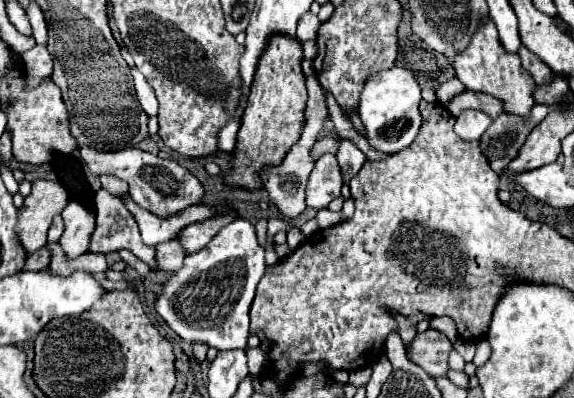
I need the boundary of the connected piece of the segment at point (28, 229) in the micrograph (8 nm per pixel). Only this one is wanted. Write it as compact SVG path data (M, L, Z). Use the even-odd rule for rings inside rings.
M34 180L30 196L18 212L18 238L28 254L46 246L46 232L52 218L70 202L70 192L52 180Z

